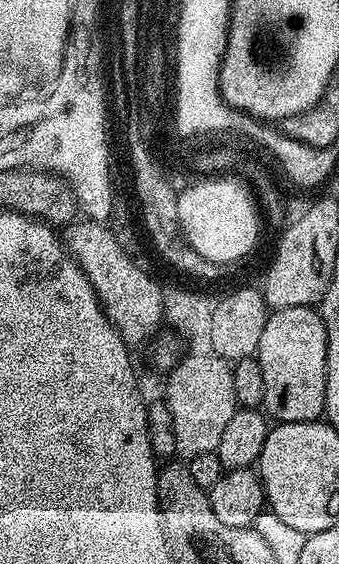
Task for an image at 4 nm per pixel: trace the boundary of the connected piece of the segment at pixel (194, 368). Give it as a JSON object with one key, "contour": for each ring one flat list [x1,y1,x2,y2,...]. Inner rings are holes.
{"contour":[[183,356,171,367,166,378,165,401,173,416,173,433,177,435,176,455,180,459,190,460,202,453,216,453,221,444,221,435,237,409,232,363,217,356,190,360]]}

